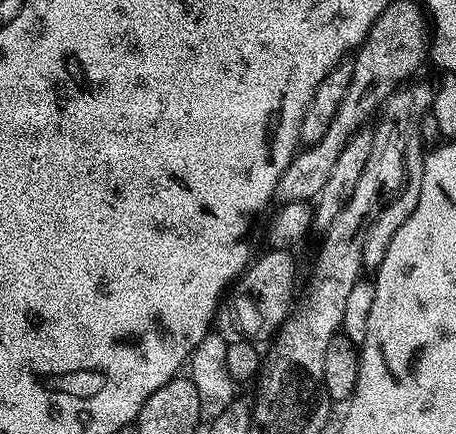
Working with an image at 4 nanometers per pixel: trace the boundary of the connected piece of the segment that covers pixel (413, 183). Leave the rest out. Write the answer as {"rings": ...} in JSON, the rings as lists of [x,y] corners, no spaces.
{"rings":[[[419,83],[416,87],[412,86],[410,92],[412,118],[407,126],[406,137],[403,142],[405,157],[401,160],[405,178],[398,188],[400,191],[397,192],[387,204],[385,204],[386,202],[382,204],[382,207],[384,206],[383,212],[381,212],[381,207],[378,214],[370,220],[369,226],[362,236],[363,266],[367,269],[379,268],[381,261],[385,257],[385,253],[389,249],[389,241],[393,241],[393,233],[397,233],[397,229],[401,229],[401,225],[405,225],[405,221],[409,221],[409,213],[413,213],[413,209],[417,209],[417,197],[421,197],[421,177],[425,169],[425,148],[421,141],[421,133],[419,132],[419,120],[422,119],[424,115],[428,114],[431,102],[435,96],[435,87],[432,86],[432,84]]]}

